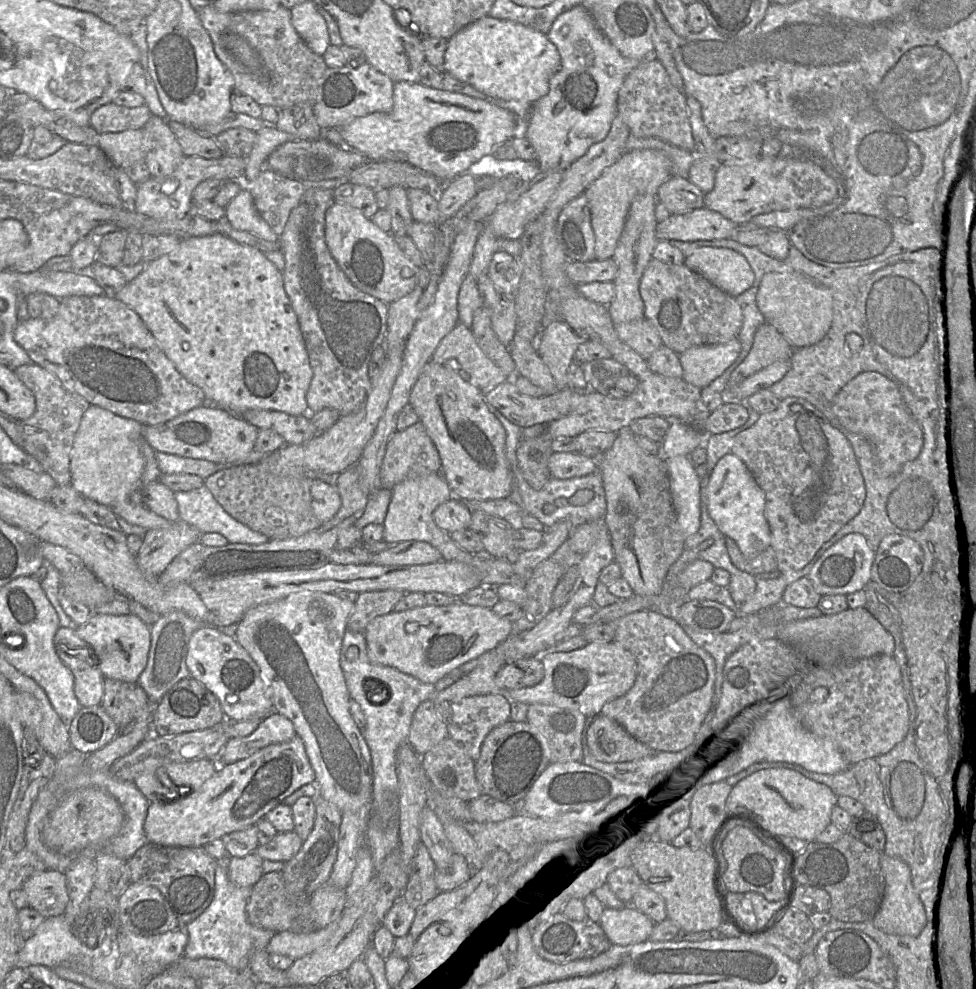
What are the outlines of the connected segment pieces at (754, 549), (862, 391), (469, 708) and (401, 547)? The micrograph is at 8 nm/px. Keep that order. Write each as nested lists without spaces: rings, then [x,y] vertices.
[[[732,453],[724,455],[717,462],[708,485],[708,512],[719,530],[737,543],[745,557],[754,558],[771,544],[765,503],[765,492],[745,463]]]
[[[865,371],[851,379],[835,396],[833,411],[846,430],[871,442],[883,475],[897,473],[921,451],[921,427],[907,409],[898,386],[878,372]]]
[[[499,694],[469,696],[451,703],[452,715],[447,723],[448,738],[458,743],[476,762],[480,757],[482,743],[489,732],[510,720],[510,704],[509,700]]]
[[[405,540],[373,555],[371,563],[383,566],[425,565],[441,560],[441,553],[424,541]]]

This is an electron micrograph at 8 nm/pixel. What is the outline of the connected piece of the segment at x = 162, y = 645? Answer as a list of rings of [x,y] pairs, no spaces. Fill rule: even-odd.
[[[173,611],[159,616],[157,621],[151,626],[151,646],[148,662],[137,683],[145,690],[153,706],[176,683],[190,676],[186,665],[189,640],[192,634],[203,625],[183,612]]]

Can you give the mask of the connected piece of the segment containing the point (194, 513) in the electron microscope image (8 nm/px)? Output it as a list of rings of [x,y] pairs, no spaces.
[[[203,485],[191,491],[175,492],[179,520],[196,527],[202,534],[219,533],[229,543],[259,545],[269,539],[234,519]]]

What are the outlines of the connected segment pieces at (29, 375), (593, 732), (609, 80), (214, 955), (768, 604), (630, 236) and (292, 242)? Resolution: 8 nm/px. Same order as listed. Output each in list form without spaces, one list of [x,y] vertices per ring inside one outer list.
[[[31,363],[14,369],[16,376],[31,390],[36,400],[34,414],[20,421],[23,440],[33,444],[45,453],[48,459],[48,473],[57,485],[71,484],[71,451],[82,416],[91,404],[81,395],[69,390],[53,373],[38,364]]]
[[[601,713],[594,718],[592,725],[588,729],[586,739],[589,750],[594,758],[606,763],[630,762],[649,756],[654,752],[663,752],[652,750],[646,744],[630,735],[616,721]]]
[[[578,5],[560,14],[546,34],[556,46],[561,67],[549,82],[549,92],[539,99],[531,109],[526,138],[535,150],[533,160],[526,161],[527,177],[531,181],[542,172],[564,171],[574,161],[586,154],[588,149],[608,135],[613,119],[618,114],[617,98],[619,90],[626,77],[642,62],[624,57],[598,29],[588,11]]]
[[[229,856],[217,859],[214,895],[211,903],[193,921],[182,928],[188,935],[183,955],[189,959],[218,959],[238,971],[249,971],[250,957],[255,950],[265,949],[276,932],[250,924],[245,912],[252,887],[239,887],[228,878]]]
[[[816,561],[810,562],[798,571],[781,573],[779,577],[773,579],[756,577],[756,590],[747,601],[739,606],[740,613],[754,614],[778,605],[782,602],[787,586],[802,577],[807,577],[815,563]]]
[[[650,194],[639,195],[632,201],[628,217],[618,241],[612,260],[616,263],[617,274],[613,280],[615,294],[608,310],[614,325],[644,318],[644,302],[639,285],[643,272],[650,260],[654,248],[659,241],[656,237],[655,205],[657,197]]]
[[[305,189],[299,204],[288,218],[279,243],[285,258],[282,271],[284,290],[296,313],[312,369],[306,393],[308,413],[332,408],[344,416],[360,408],[369,392],[369,362],[373,351],[384,343],[388,305],[355,287],[332,257],[325,241],[325,213],[332,202],[333,190]]]

